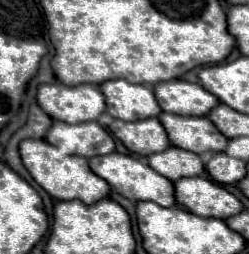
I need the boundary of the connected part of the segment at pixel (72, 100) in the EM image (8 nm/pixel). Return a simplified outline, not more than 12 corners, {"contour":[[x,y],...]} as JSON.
{"contour":[[39,85],[37,103],[63,123],[95,121],[95,85]]}

